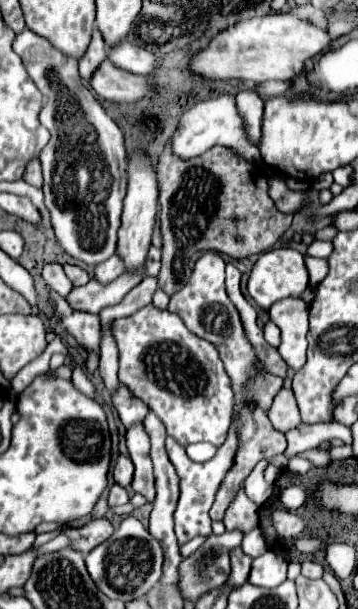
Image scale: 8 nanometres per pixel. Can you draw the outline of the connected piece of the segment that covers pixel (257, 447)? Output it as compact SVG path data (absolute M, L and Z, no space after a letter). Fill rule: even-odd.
M250 402L250 406L242 408L242 418L240 418L240 430L238 430L238 438L240 438L240 446L234 458L234 466L232 470L226 474L218 494L216 494L216 502L209 511L212 521L222 521L226 508L230 506L230 500L234 500L234 494L238 494L240 484L248 478L248 474L252 472L252 468L258 464L258 460L266 458L266 456L276 456L282 454L286 450L286 438L282 432L278 432L276 428L272 428L268 416L256 408L254 402Z

